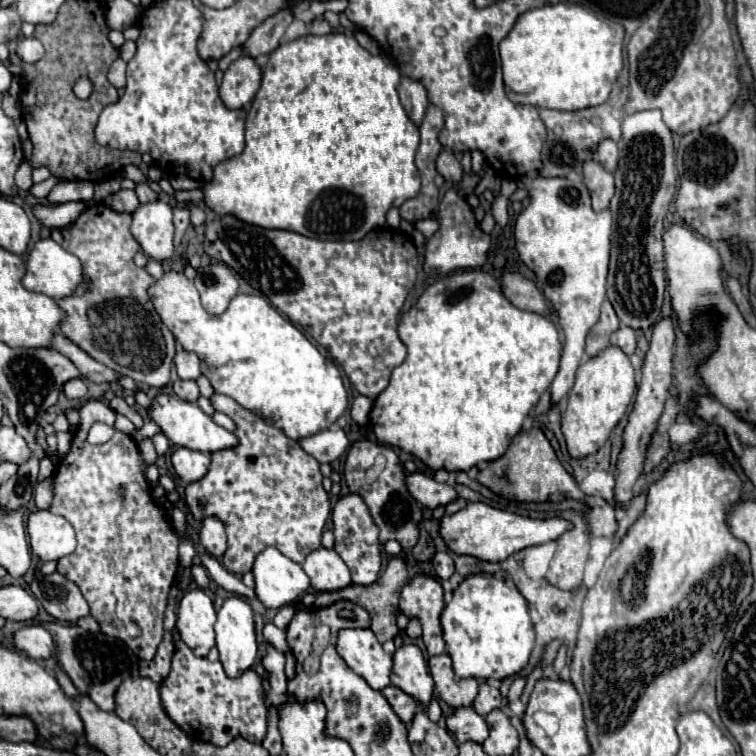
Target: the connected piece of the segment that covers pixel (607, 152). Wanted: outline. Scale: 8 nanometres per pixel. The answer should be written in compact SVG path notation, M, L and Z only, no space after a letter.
M602 140L594 158L604 164L604 168L608 168L608 172L614 172L616 170L616 164L618 164L618 146L616 142L612 140Z

